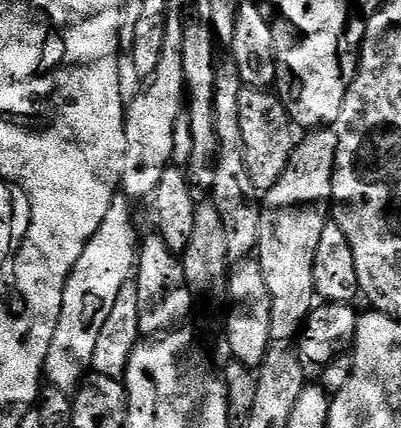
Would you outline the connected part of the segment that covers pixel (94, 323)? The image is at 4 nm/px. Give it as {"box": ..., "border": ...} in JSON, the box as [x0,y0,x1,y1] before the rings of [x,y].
{"box":[45,197,139,392],"border":[[[125,197],[114,199],[103,225],[83,249],[69,283],[65,286],[59,325],[45,362],[48,382],[61,391],[76,392],[85,382],[93,367],[103,325],[115,308],[119,291],[134,278],[139,254],[139,235],[137,239],[137,227],[133,224],[133,211],[128,202],[130,200]]]}

